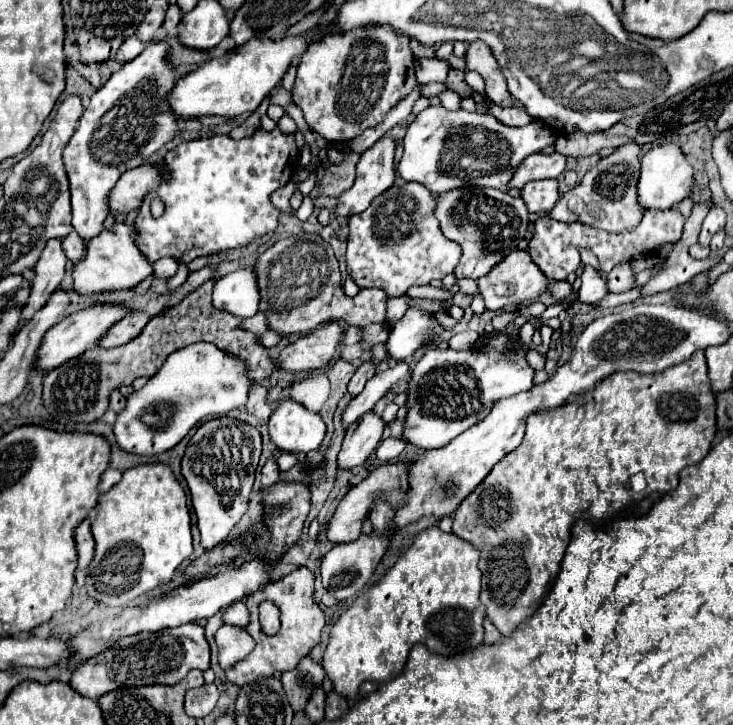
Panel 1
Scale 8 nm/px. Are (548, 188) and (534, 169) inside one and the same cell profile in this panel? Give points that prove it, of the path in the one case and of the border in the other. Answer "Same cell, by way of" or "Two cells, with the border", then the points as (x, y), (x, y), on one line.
Two cells, with the border (521, 190), (522, 187), (524, 187), (524, 185), (526, 185), (526, 183), (529, 183), (530, 181), (537, 181), (542, 179), (557, 179)

